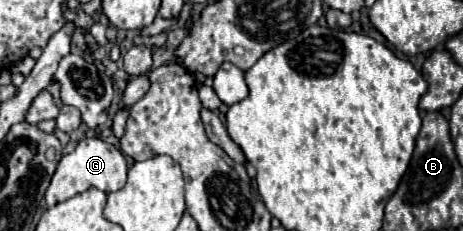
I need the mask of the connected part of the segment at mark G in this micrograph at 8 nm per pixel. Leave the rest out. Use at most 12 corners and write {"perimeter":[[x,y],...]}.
{"perimeter":[[83,138],[59,160],[47,206],[127,180],[125,154]]}

